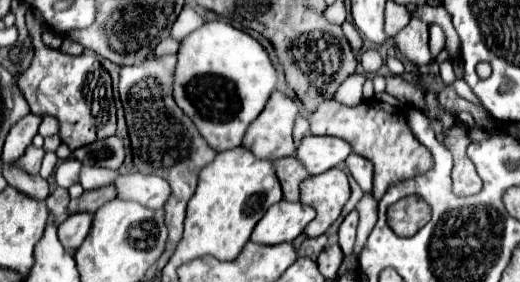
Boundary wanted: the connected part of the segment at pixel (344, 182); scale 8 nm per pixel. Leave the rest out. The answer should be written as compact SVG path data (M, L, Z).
M330 168L318 176L310 176L300 184L300 202L312 206L318 214L306 226L310 238L322 236L340 216L350 198L348 178L340 168Z

